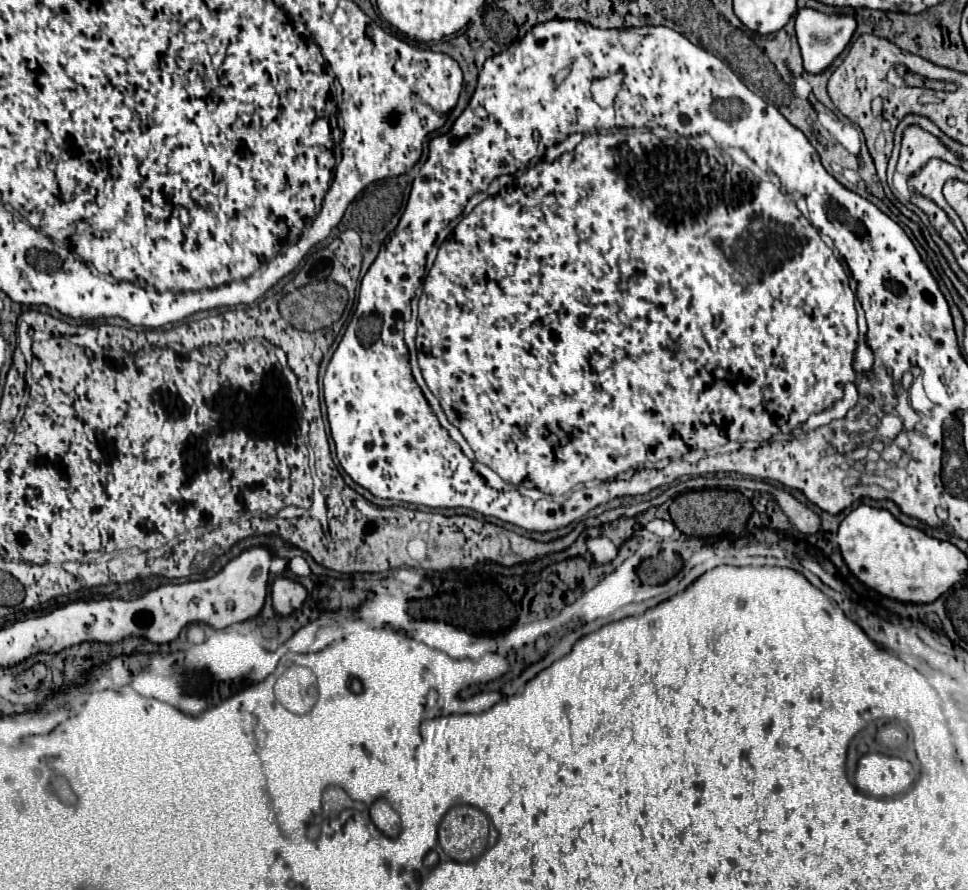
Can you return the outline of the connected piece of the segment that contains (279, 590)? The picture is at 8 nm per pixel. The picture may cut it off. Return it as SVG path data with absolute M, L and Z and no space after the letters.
M276 578L272 584L272 602L274 610L282 616L288 616L292 610L298 610L306 600L306 588L292 578Z

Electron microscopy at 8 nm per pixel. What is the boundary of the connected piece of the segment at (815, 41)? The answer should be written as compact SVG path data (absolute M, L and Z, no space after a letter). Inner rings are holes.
M812 8L800 10L796 14L796 36L798 36L800 50L802 50L804 70L808 74L822 74L840 56L840 52L848 46L854 30L856 30L856 22L850 16L836 16L836 14L826 16ZM820 40L824 40L824 42L820 42Z

